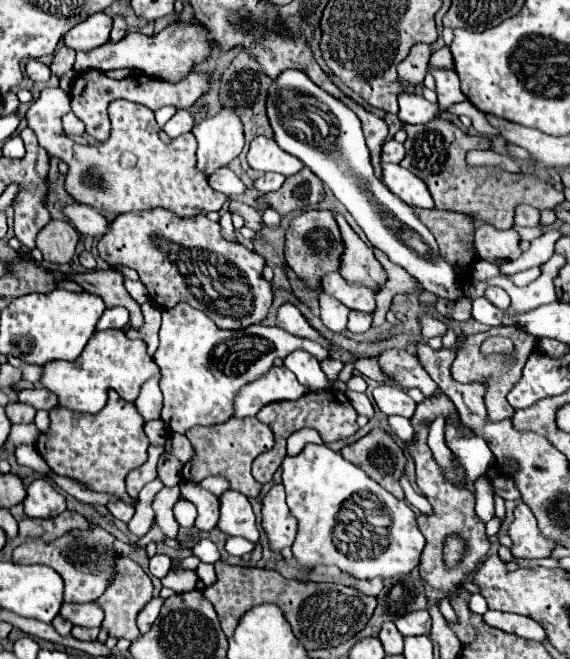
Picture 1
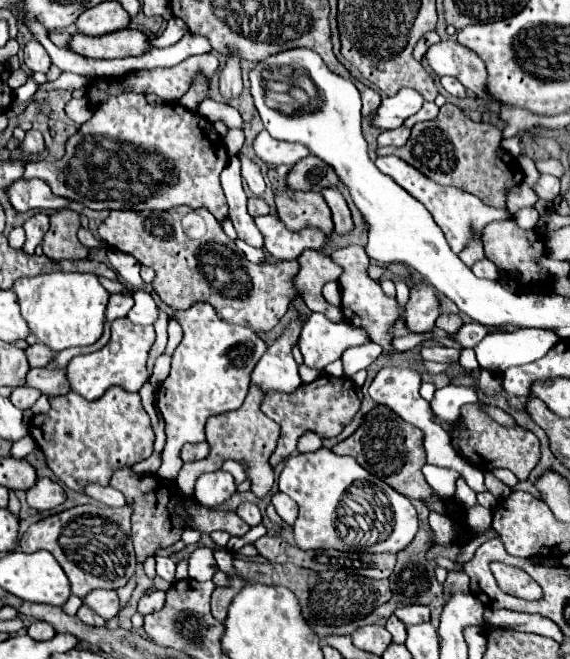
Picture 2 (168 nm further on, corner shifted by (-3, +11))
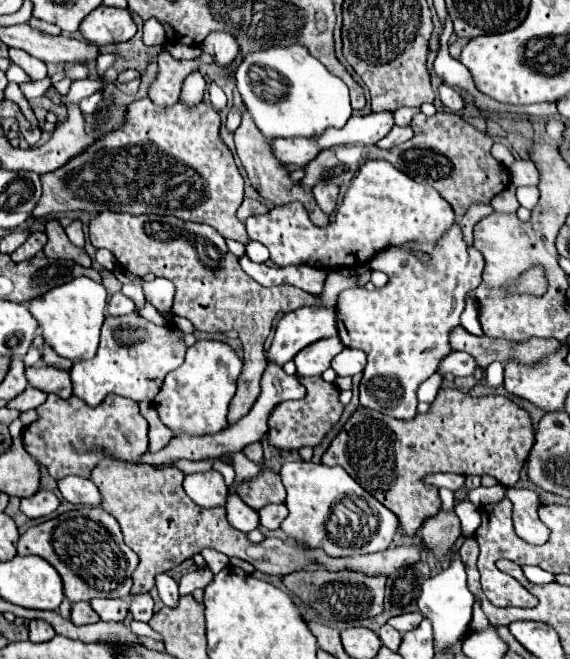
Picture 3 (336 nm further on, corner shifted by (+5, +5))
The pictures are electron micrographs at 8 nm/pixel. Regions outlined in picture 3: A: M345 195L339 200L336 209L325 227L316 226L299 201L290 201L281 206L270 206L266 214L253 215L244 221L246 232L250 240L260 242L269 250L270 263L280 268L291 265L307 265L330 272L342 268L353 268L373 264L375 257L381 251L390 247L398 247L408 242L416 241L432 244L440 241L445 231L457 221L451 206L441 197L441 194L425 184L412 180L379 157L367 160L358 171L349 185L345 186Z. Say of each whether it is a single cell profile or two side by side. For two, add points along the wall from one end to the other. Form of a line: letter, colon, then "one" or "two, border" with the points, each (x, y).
A: one

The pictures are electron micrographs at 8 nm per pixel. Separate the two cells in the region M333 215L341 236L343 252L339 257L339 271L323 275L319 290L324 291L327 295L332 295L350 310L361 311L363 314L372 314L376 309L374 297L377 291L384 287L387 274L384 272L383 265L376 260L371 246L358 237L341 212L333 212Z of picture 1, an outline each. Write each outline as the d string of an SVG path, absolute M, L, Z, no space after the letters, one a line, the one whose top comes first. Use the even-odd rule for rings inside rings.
M333 212L343 244L339 257L339 272L344 279L357 284L367 284L375 293L384 287L387 274L376 260L373 249L352 230L341 212Z
M339 271L323 275L319 290L332 295L350 310L372 314L376 309L374 290L370 289L367 284L349 282L342 277Z

